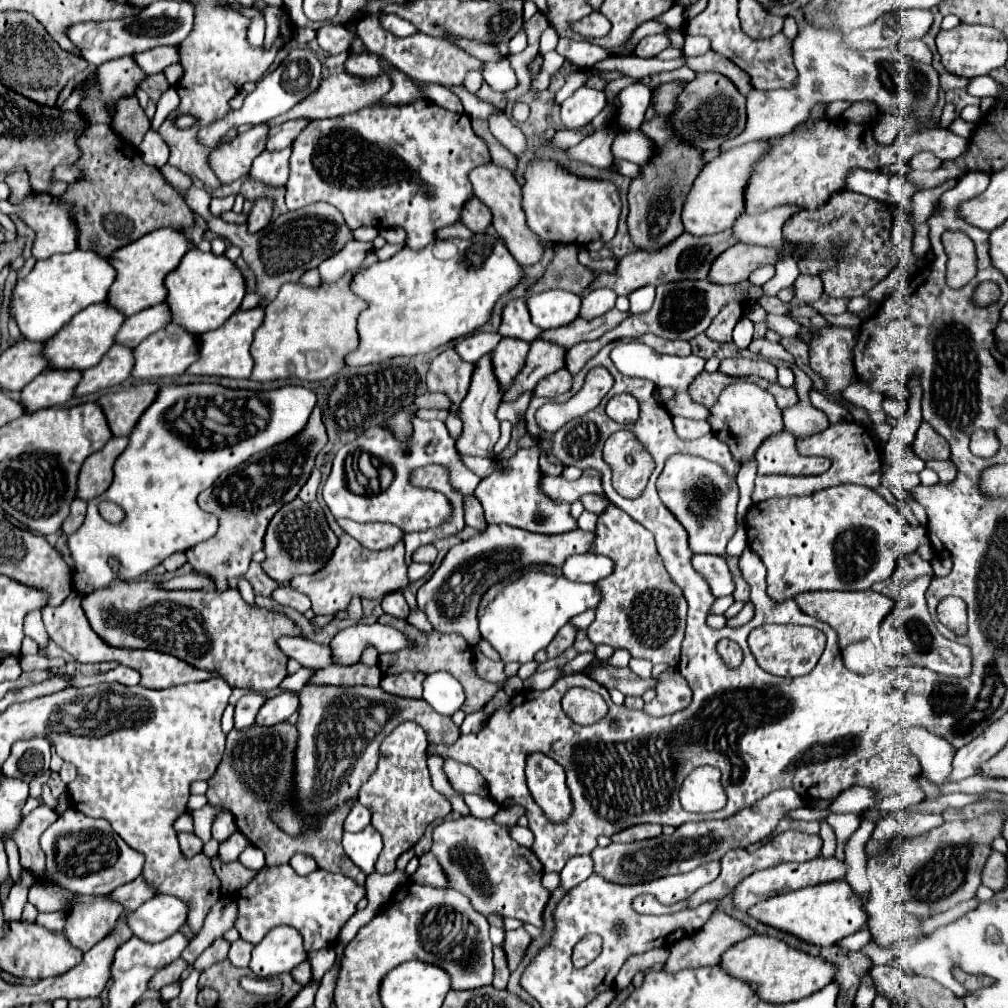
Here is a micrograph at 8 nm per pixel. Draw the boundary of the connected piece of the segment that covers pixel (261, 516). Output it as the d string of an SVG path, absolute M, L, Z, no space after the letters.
M316 408L308 420L308 426L296 438L258 452L244 464L220 474L214 486L198 496L200 508L216 514L216 518L220 518L220 526L212 538L188 550L188 564L196 574L210 576L214 590L228 590L230 578L240 578L246 574L252 554L262 550L262 538L270 518L286 502L292 502L298 496L302 484L312 472L314 458L324 448L326 440L320 408Z

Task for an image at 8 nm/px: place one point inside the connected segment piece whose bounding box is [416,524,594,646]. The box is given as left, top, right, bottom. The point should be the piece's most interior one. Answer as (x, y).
(450, 598)

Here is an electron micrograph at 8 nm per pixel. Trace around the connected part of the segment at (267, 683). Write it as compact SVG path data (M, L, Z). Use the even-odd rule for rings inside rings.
M114 580L110 588L96 590L82 598L82 608L96 634L110 646L120 648L150 648L172 654L196 668L220 674L232 688L268 692L278 688L286 676L288 656L276 646L280 636L300 636L300 630L282 614L272 610L248 606L236 588L228 592L206 590L162 590L154 582L120 582Z

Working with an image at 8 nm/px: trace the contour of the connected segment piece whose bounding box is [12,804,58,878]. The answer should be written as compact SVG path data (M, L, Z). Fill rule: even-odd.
M38 806L36 810L32 810L18 826L16 834L12 836L18 850L20 850L20 864L22 868L30 870L32 874L36 874L36 878L44 878L46 876L46 868L44 868L44 852L40 848L40 836L42 832L56 820L56 812L50 810L48 806Z

